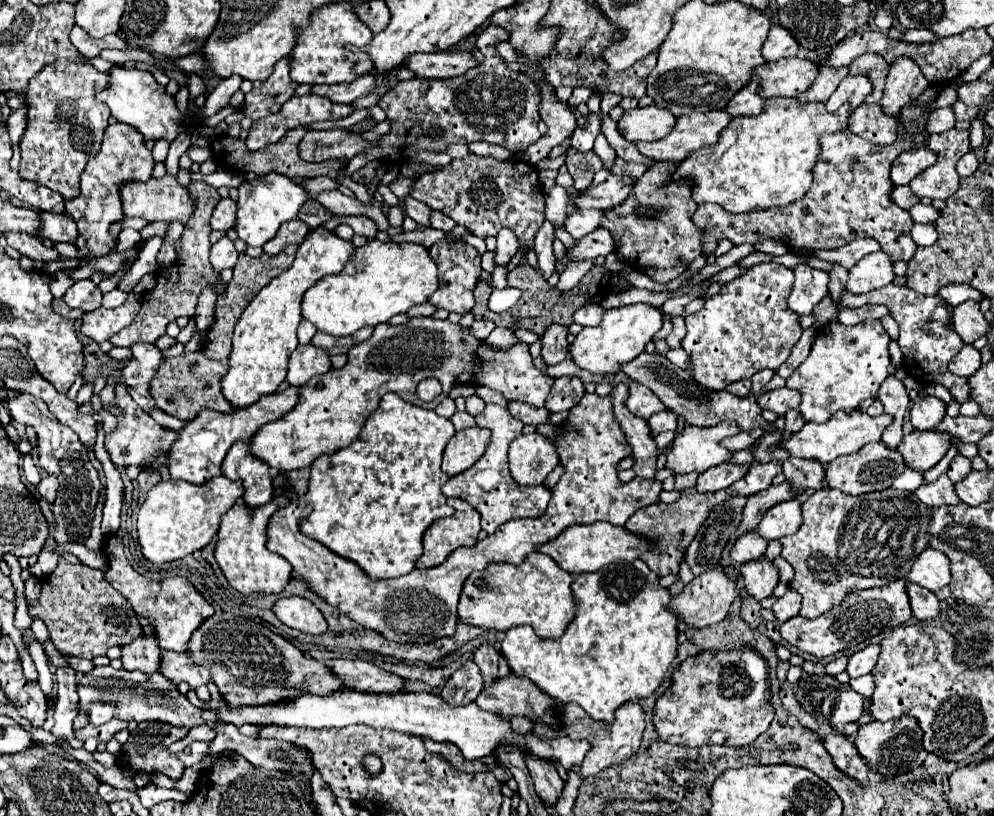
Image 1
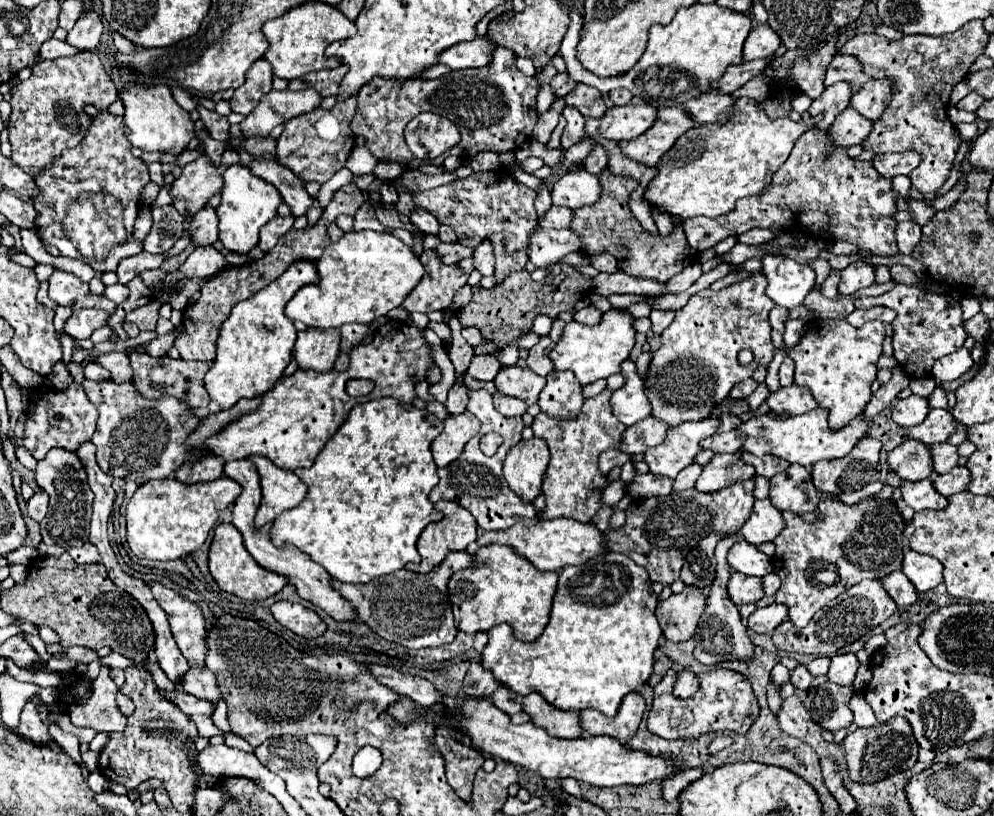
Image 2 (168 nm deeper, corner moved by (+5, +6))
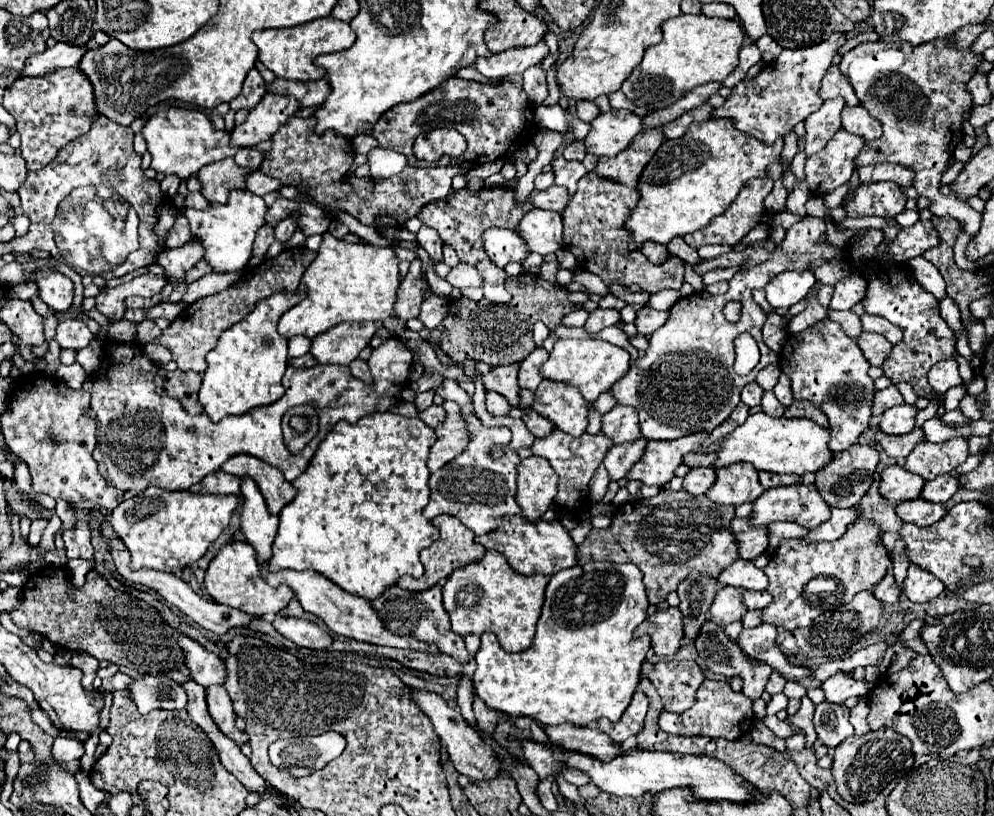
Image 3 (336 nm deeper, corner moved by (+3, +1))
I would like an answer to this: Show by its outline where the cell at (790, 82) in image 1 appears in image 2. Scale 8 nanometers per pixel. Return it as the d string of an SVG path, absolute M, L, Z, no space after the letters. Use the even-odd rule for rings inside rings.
M769 58L765 60L753 60L753 62L743 62L739 66L729 66L723 74L723 78L719 78L719 82L711 82L711 88L717 90L719 94L731 94L735 92L739 86L743 86L745 82L749 82L753 76L761 74L769 64Z

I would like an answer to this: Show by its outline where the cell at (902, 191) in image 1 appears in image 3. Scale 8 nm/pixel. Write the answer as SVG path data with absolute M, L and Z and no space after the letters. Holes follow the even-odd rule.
M905 209L905 211L899 213L895 219L897 219L897 223L899 223L901 227L909 227L909 225L915 225L915 223L919 221L919 211L909 211L909 209Z

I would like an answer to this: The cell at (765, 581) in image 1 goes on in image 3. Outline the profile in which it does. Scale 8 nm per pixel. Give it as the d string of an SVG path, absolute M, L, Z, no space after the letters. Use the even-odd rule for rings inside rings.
M733 585L719 589L709 609L709 619L721 625L729 625L733 621L743 619L743 615L747 613L747 607L743 603L743 593L745 593L743 587L733 587Z

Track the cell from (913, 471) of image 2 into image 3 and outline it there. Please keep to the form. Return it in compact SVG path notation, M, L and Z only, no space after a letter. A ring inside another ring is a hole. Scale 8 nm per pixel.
M891 465L885 467L881 473L881 495L889 497L893 501L907 501L907 499L917 499L921 495L921 489L925 481L907 471L903 465Z

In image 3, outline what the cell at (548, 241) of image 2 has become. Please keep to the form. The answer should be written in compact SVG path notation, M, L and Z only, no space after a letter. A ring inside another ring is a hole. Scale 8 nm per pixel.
M509 229L485 231L483 243L489 259L493 259L497 267L505 267L507 263L513 261L523 263L531 253L525 239L517 231L509 231Z

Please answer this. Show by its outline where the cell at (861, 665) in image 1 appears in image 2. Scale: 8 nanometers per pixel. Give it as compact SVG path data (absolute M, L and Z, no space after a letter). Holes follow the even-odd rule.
M837 654L831 658L831 666L827 672L829 682L839 684L839 686L851 686L855 680L855 672L857 672L859 664L857 664L857 656L855 654Z

